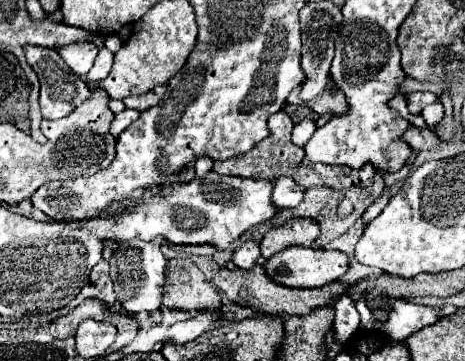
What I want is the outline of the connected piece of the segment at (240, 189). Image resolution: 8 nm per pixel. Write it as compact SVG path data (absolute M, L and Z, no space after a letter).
M210 171L204 179L194 179L190 183L178 183L168 195L152 195L150 199L134 203L136 217L128 217L132 221L132 237L140 237L142 241L152 241L158 235L168 239L174 245L212 245L218 251L228 249L242 233L248 229L272 221L278 213L278 207L272 201L272 181L264 179L240 179L240 177L222 177Z

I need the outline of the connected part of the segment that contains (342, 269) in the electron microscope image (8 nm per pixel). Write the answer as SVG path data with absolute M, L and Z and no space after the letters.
M292 247L284 249L284 253L276 253L276 257L270 257L264 265L266 273L280 285L286 287L324 287L328 283L338 281L350 267L348 255L342 251L330 251L330 249L312 249L312 247Z

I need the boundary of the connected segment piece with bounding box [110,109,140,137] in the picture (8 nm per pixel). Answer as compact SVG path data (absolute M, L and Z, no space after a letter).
M124 109L122 113L118 113L118 115L114 115L114 119L110 126L110 133L114 135L114 137L118 137L132 121L136 121L140 117L140 113L138 111L132 111L132 109Z

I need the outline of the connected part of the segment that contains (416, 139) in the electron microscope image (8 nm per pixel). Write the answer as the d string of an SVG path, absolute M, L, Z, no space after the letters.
M410 125L410 129L406 131L404 135L406 143L414 149L420 149L420 151L430 151L430 149L438 149L440 145L440 139L430 131L430 129L416 129L414 125Z

